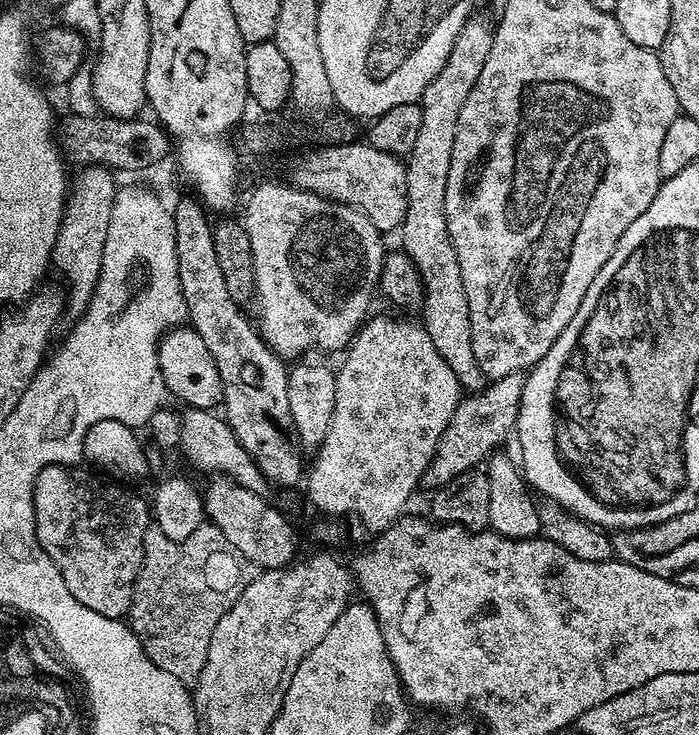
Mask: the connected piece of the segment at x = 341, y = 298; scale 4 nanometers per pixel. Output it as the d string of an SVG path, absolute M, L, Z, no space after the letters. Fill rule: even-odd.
M268 180L265 184L260 184L252 192L252 197L248 200L248 205L244 208L244 216L242 215L242 223L246 234L250 238L250 250L254 254L254 286L256 287L256 295L254 297L254 309L256 308L256 316L254 315L255 323L258 325L258 331L260 337L263 338L269 346L275 350L281 358L289 358L288 356L296 356L292 358L300 358L308 352L311 348L321 348L324 352L336 352L341 348L341 350L347 349L351 345L358 329L369 319L370 311L368 312L368 307L372 304L372 295L375 297L378 292L378 283L380 280L380 270L384 265L384 258L386 255L386 247L384 248L385 237L377 230L377 228L370 222L370 218L363 216L357 208L351 208L348 204L337 204L335 200L327 200L325 196L319 196L313 192L307 192L301 188L293 188L291 183L283 182L284 184L279 184L276 180Z

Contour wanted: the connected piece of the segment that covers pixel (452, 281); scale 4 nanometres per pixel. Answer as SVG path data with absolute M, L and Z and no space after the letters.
M472 18L462 28L454 42L454 50L450 50L450 58L446 58L446 66L438 70L438 74L426 86L419 98L422 110L422 126L418 129L418 138L414 141L414 150L406 157L406 194L408 205L404 221L398 229L399 247L405 256L411 258L418 270L420 280L424 283L424 302L422 305L422 323L430 334L434 346L446 364L458 378L461 389L469 393L481 392L486 386L486 377L482 366L478 366L478 358L474 358L474 338L470 334L470 302L466 302L466 286L462 286L462 270L458 266L458 254L454 254L454 242L450 242L450 230L446 230L446 178L450 178L450 158L454 154L454 134L458 134L458 114L462 114L462 106L466 106L466 98L470 98L470 90L474 90L474 82L478 82L478 74L482 74L482 66L486 66L486 54L490 54L493 31L478 18Z

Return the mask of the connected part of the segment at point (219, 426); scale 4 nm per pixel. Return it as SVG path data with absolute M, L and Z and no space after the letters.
M188 408L181 415L180 421L182 422L182 434L180 435L179 451L184 452L185 458L198 471L219 474L251 492L264 494L267 493L266 490L269 491L270 485L265 480L262 470L258 470L254 458L250 458L250 454L246 452L242 442L238 442L234 430L223 415L206 408Z

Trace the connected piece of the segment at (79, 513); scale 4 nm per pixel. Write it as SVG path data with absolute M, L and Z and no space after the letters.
M55 464L44 470L36 480L36 493L32 499L36 511L36 533L42 550L46 550L54 566L58 566L62 582L66 582L70 594L74 594L82 606L90 606L90 610L97 614L118 620L127 617L132 611L132 588L136 585L144 561L144 539L150 526L150 504L138 493L123 488L128 487L123 483L107 484L99 478L104 479L84 466Z

